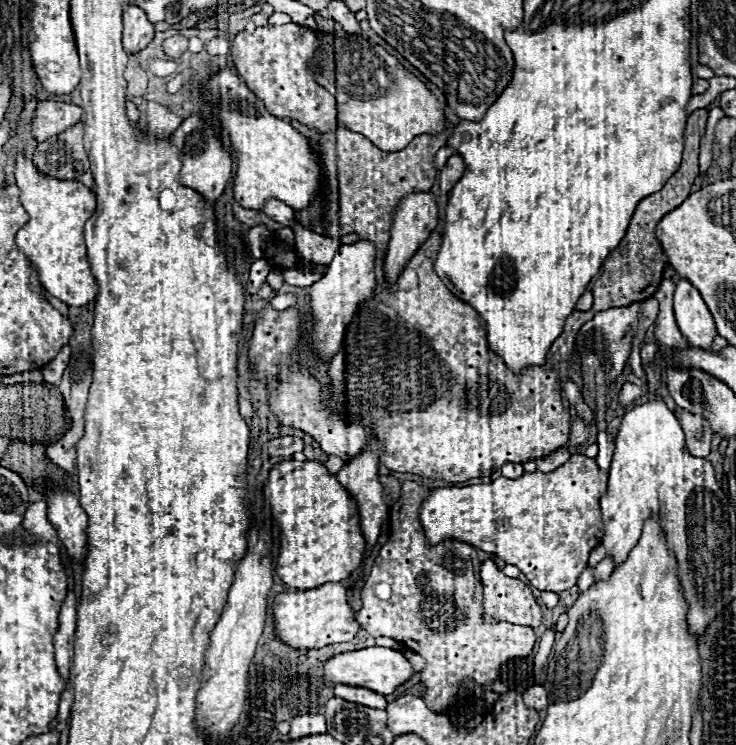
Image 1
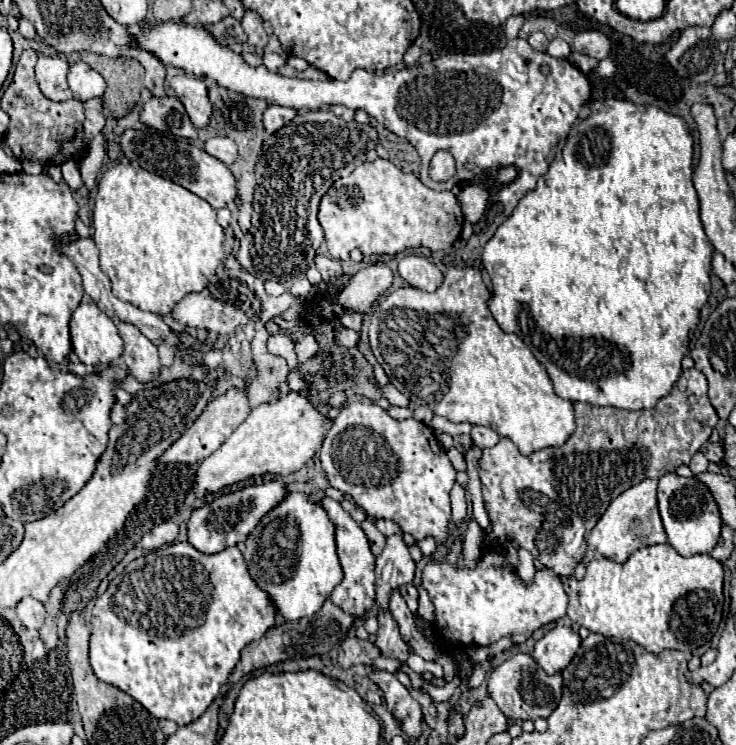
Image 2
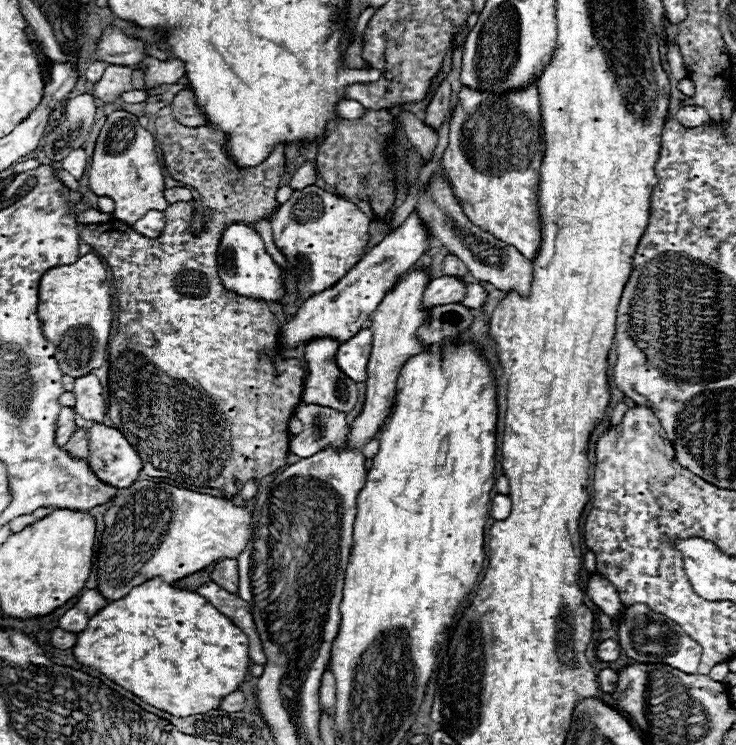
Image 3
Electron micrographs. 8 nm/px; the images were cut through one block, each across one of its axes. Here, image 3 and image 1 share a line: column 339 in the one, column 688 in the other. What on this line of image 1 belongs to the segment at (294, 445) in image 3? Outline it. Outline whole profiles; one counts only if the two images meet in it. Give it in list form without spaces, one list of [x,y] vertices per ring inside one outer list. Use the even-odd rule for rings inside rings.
[[[680,410],[680,426],[686,434],[686,444],[690,454],[698,458],[706,458],[710,454],[710,440],[712,440],[712,428],[704,416],[696,416],[688,410]]]

